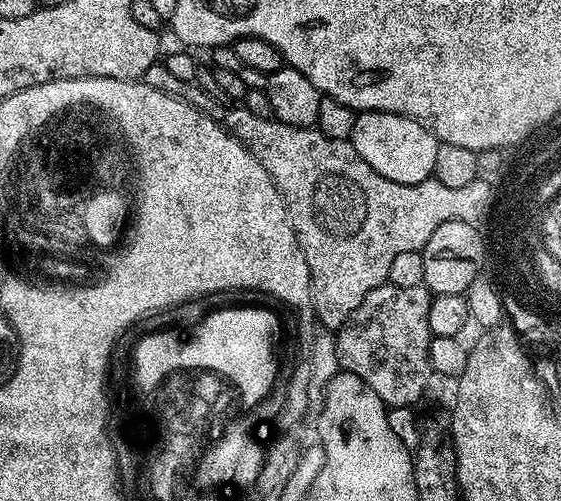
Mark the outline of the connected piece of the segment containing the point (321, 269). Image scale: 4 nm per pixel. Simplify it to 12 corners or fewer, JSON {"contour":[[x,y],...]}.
{"contour":[[232,106],[340,329],[442,222],[493,211],[484,178],[390,182],[331,140]]}

